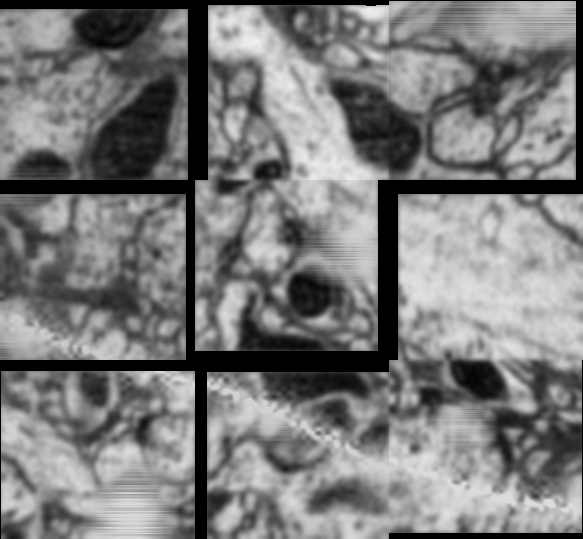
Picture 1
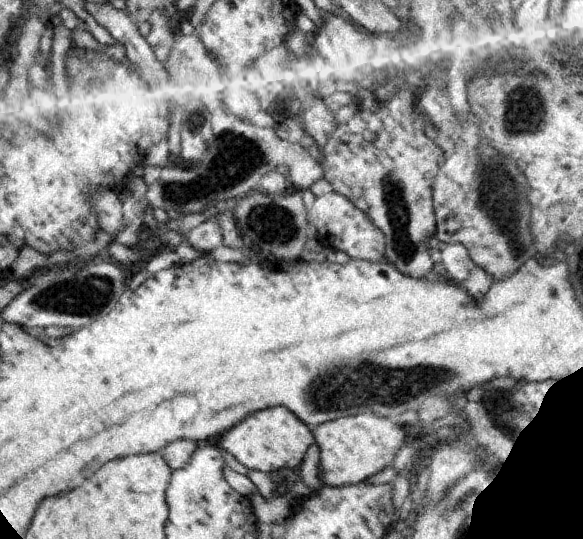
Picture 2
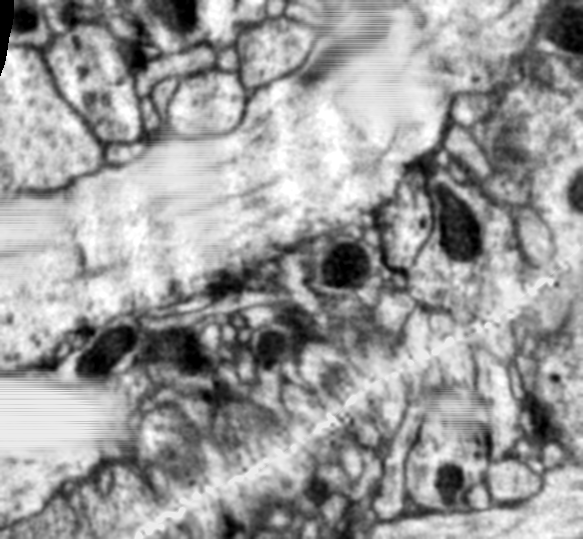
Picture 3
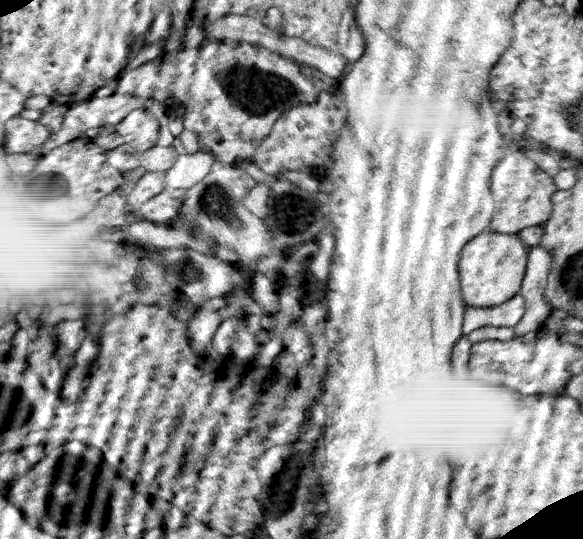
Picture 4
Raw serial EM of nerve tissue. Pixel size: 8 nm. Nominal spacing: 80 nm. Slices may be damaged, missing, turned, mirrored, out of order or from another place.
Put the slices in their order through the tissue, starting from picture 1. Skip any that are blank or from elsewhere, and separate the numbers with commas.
1, 2, 3, 4

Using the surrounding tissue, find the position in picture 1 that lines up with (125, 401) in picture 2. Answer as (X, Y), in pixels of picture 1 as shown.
(525, 284)

